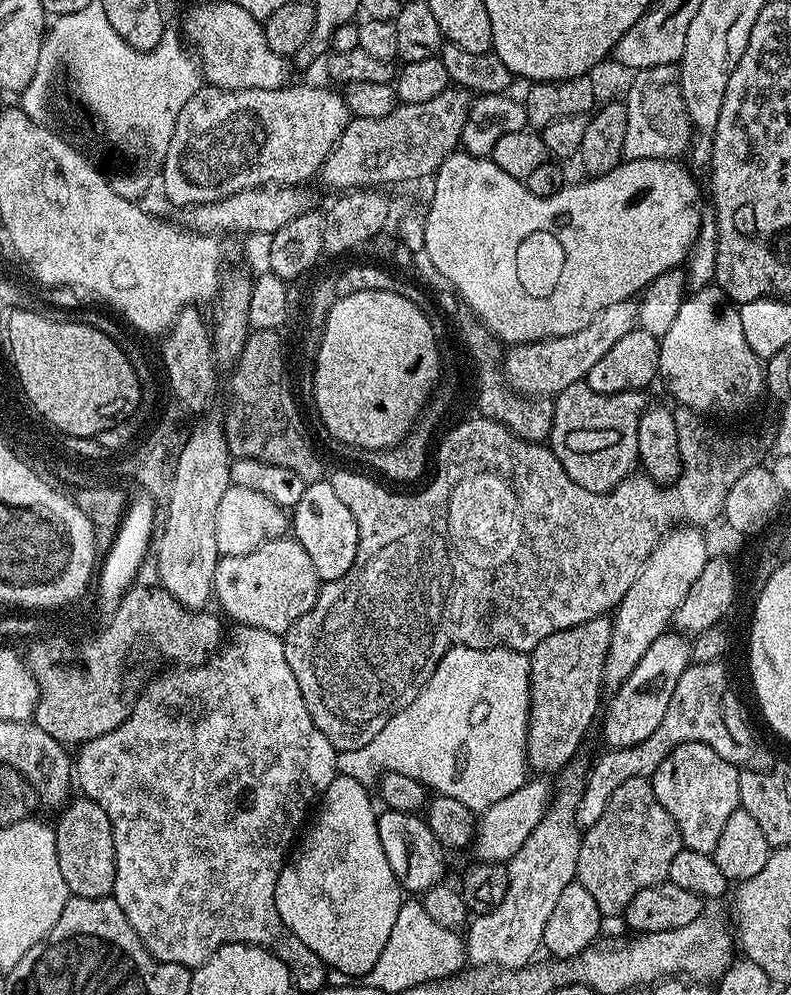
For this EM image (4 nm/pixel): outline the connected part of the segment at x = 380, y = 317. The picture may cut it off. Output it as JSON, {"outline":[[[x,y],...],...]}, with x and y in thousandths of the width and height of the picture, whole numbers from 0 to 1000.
{"outline":[[[458,291],[422,304],[397,362],[399,414],[422,441],[446,446],[450,452],[491,451],[504,446],[558,379],[540,316],[507,295],[488,291]]]}

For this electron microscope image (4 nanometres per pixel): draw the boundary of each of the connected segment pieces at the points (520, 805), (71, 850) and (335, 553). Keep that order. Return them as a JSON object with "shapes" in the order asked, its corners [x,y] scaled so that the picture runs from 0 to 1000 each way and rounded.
{"shapes":[[[[669,782],[664,784],[662,789],[650,798],[640,798],[635,806],[625,806],[625,810],[616,812],[606,821],[602,830],[602,843],[599,853],[608,865],[614,868],[637,868],[660,854],[665,842],[675,838],[680,826],[690,818],[694,808],[698,807],[700,799],[699,789],[693,789],[688,782]]],[[[102,799],[101,804],[87,803],[83,811],[75,817],[76,825],[70,825],[72,844],[73,874],[78,874],[87,897],[104,903],[129,903],[142,901],[147,881],[144,862],[144,834],[134,814],[124,810],[114,801]]],[[[413,481],[398,482],[386,489],[377,509],[368,512],[367,535],[382,553],[392,557],[392,565],[397,565],[397,573],[406,585],[432,581],[432,577],[448,569],[453,557],[453,525]]]]}

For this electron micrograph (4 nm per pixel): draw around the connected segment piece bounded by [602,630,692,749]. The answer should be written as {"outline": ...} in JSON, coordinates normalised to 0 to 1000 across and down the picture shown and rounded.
{"outline":[[[846,633],[827,641],[822,653],[812,657],[812,665],[802,669],[802,677],[796,677],[796,681],[772,696],[774,705],[770,708],[767,705],[762,713],[764,744],[770,753],[810,748],[827,738],[827,734],[832,734],[832,726],[842,722],[842,710],[847,710],[847,702],[852,702],[852,689],[857,689],[857,681],[862,681],[874,663],[874,646],[858,634]]]}

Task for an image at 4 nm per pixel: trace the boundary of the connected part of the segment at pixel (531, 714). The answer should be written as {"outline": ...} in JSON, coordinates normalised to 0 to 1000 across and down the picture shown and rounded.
{"outline":[[[767,618],[753,619],[705,637],[695,637],[670,657],[670,714],[668,715],[668,771],[674,777],[693,778],[718,771],[729,763],[728,755],[761,712],[759,695],[764,691],[764,670],[771,653],[775,624]]]}

